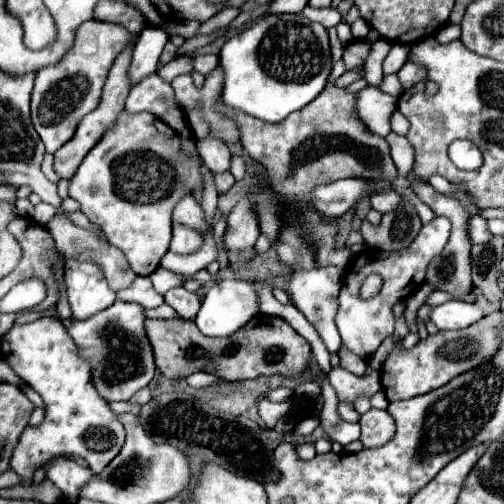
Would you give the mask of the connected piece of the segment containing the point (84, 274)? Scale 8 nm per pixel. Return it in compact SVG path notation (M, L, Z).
M66 260L64 282L70 295L72 317L90 317L116 301L116 293L108 287L102 267L94 261Z

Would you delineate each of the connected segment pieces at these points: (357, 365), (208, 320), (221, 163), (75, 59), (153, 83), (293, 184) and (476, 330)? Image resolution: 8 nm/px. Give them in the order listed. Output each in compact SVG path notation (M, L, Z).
M340 347L338 355L340 355L340 367L344 367L346 371L350 371L350 373L354 373L358 377L362 377L366 373L366 367L368 367L366 361L362 361L358 355L350 353L350 349Z
M226 279L226 281L216 283L206 293L204 303L202 303L194 323L208 337L228 337L234 331L238 331L242 325L246 325L246 321L250 321L250 317L254 317L256 313L258 313L256 293L254 293L254 287L250 287L250 281L244 281L244 279Z
M206 137L202 141L196 141L196 149L212 173L224 173L230 169L232 153L226 147L226 143Z
M90 19L78 27L74 45L62 61L36 73L32 89L32 123L46 145L46 153L54 153L68 143L82 117L98 107L106 75L118 53L132 37L136 39L136 35L128 33L118 23Z
M152 73L146 79L142 79L138 85L134 85L126 99L128 113L150 111L156 117L162 117L162 113L168 111L170 107L176 107L174 89L170 83L162 81L158 73Z
M330 83L316 97L314 103L302 109L302 113L292 113L286 121L278 125L258 121L234 109L232 113L228 113L230 117L234 117L234 121L242 131L240 137L242 147L254 161L264 165L270 177L272 191L280 195L292 211L284 217L286 225L282 227L278 241L274 245L280 263L294 271L306 271L324 265L346 267L354 257L350 249L336 247L336 233L338 233L338 227L334 225L336 219L326 217L312 207L310 193L314 187L344 177L362 177L390 183L398 177L386 139L372 133L358 119L354 107L356 107L356 95Z
M502 311L486 315L482 321L460 331L438 331L436 335L428 335L426 339L418 341L408 351L400 349L400 343L396 343L386 357L386 369L384 363L380 369L382 389L386 389L384 393L388 401L410 399L414 395L434 391L458 373L464 373L466 369L472 369L474 365L494 357L494 349L498 349L498 317L502 317Z

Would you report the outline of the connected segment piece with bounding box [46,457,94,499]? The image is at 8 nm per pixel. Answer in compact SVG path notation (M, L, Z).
M64 457L54 461L46 471L46 477L52 479L58 485L58 489L62 491L62 495L70 499L78 499L80 489L92 479L92 475L94 473L88 467L82 467Z

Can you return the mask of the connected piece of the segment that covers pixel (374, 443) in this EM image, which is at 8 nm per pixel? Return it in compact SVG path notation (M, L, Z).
M370 409L368 413L364 413L360 417L360 427L362 427L362 445L366 449L374 449L374 447L382 447L384 443L388 443L394 433L396 433L396 423L394 417L388 411L382 409Z

